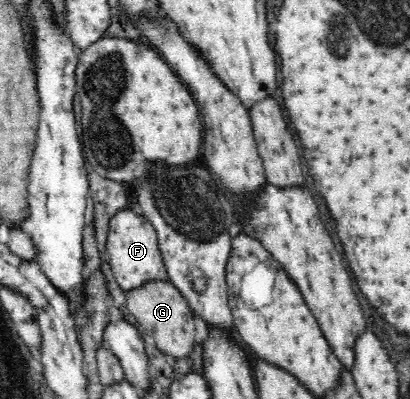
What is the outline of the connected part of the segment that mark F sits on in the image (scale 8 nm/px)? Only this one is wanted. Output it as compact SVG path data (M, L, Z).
M129 208L120 209L109 221L106 242L109 264L116 277L118 286L124 292L133 291L151 282L170 281L158 245L158 238L153 225L141 214Z

